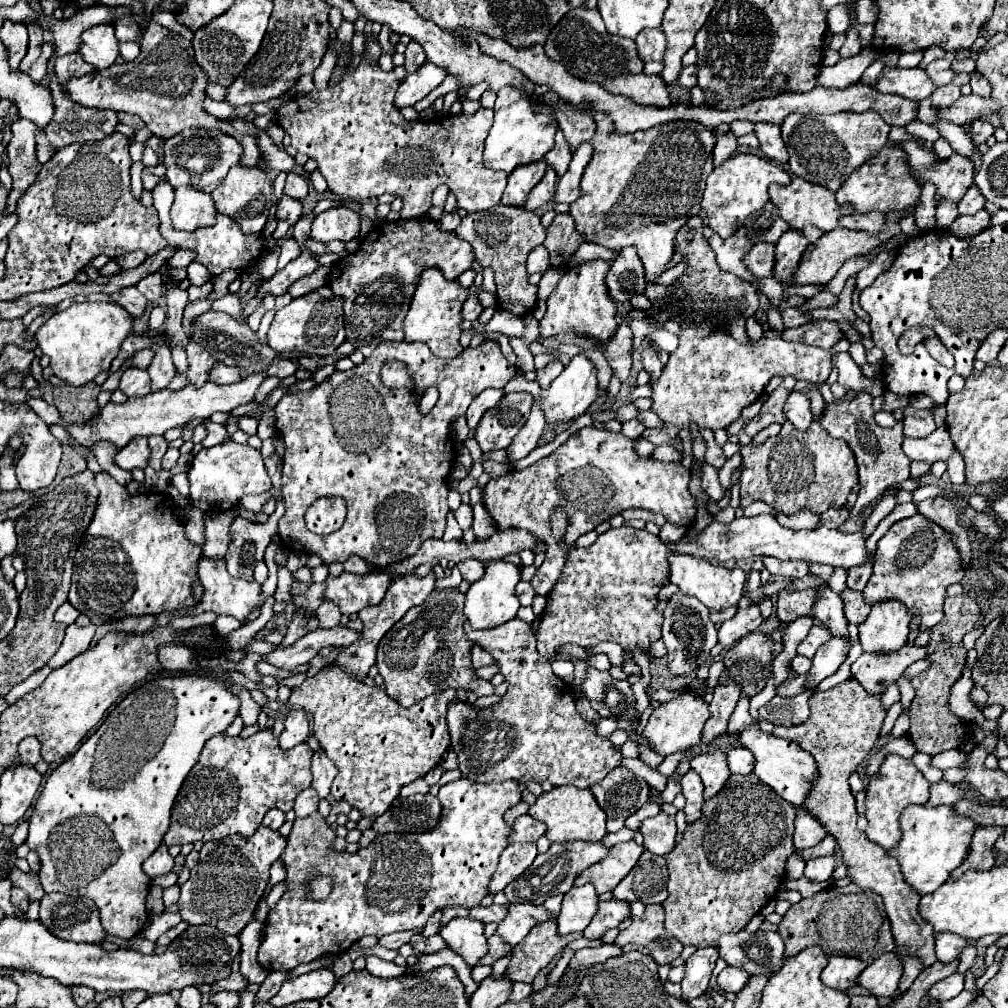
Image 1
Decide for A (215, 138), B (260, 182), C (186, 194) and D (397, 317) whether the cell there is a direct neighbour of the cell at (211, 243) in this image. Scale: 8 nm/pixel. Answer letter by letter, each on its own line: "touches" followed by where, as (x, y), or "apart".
A: touches (170, 183)
B: touches (237, 224)
C: touches (186, 230)
D: apart

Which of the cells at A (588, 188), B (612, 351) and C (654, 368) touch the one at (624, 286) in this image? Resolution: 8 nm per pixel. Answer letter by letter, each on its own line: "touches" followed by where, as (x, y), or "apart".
A: touches (639, 258)
B: apart
C: apart

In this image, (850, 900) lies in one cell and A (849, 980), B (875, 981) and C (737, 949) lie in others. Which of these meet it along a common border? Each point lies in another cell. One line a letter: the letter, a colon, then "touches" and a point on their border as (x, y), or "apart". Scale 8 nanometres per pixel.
A: touches (850, 956)
B: touches (880, 956)
C: touches (783, 943)

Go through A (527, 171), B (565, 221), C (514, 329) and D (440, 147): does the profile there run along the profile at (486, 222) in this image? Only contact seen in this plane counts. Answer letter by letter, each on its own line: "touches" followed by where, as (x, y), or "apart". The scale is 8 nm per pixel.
A: touches (511, 204)
B: touches (545, 237)
C: touches (510, 312)
D: touches (484, 209)

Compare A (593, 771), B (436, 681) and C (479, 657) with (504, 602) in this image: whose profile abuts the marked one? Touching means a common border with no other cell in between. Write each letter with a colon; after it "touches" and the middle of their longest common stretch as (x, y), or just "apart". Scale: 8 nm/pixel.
A: touches (491, 627)
B: touches (464, 608)
C: apart

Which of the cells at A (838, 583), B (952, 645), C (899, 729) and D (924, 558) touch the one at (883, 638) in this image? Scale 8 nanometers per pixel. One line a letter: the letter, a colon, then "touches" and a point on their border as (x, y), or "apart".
A: apart
B: apart
C: apart
D: touches (896, 599)

